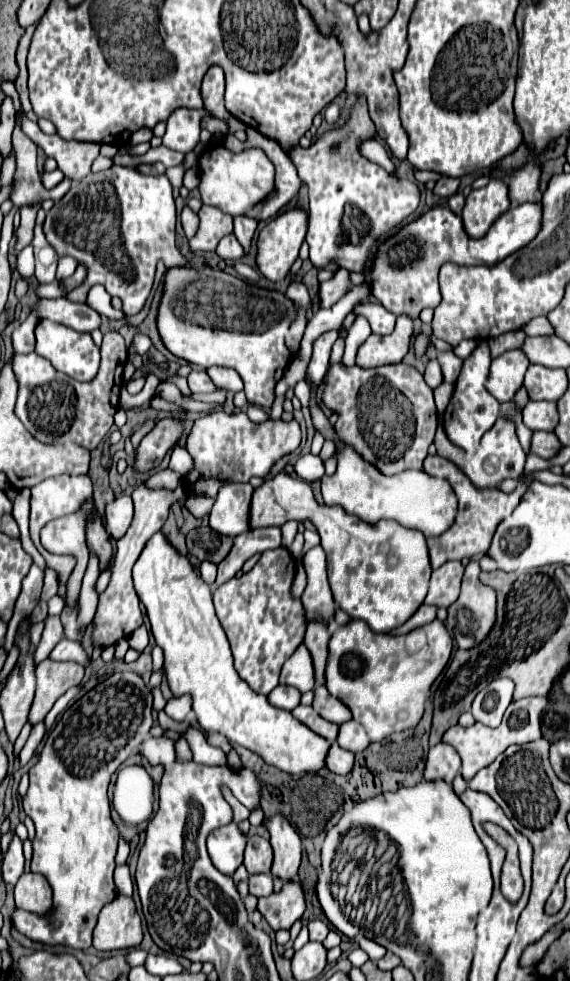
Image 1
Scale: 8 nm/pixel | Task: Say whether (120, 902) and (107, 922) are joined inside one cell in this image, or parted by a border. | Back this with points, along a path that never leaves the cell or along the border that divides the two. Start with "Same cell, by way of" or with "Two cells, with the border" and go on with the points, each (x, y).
Same cell, by way of (115, 912)

